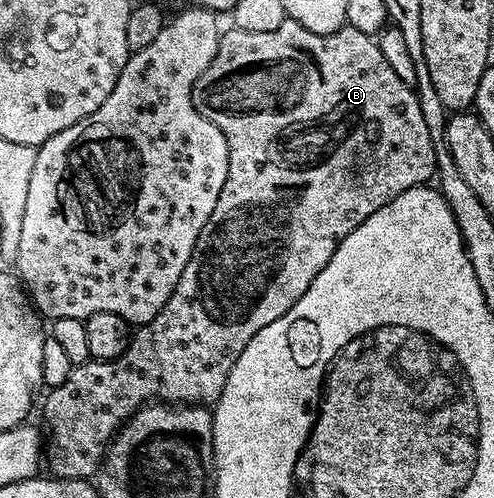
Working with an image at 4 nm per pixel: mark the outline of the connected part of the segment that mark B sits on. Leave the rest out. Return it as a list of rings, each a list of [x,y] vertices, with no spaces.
[[[288,18],[285,22],[281,22],[281,26],[277,26],[277,30],[268,30],[265,34],[253,34],[253,30],[241,30],[234,26],[228,27],[219,37],[219,45],[217,46],[217,54],[213,58],[213,62],[205,74],[201,74],[201,78],[197,78],[197,82],[191,91],[193,98],[193,106],[205,118],[209,118],[209,122],[213,122],[213,126],[217,126],[217,130],[221,130],[221,134],[225,134],[225,142],[229,146],[229,174],[225,178],[225,186],[221,186],[221,195],[217,197],[217,206],[213,206],[213,214],[209,214],[209,222],[205,222],[205,227],[201,229],[201,238],[197,238],[197,246],[193,246],[193,254],[189,258],[189,262],[185,265],[185,271],[182,272],[181,278],[177,282],[177,286],[173,290],[173,294],[169,298],[169,302],[165,302],[165,306],[161,306],[161,314],[157,314],[157,318],[153,318],[148,324],[138,325],[131,333],[131,340],[127,344],[124,352],[116,358],[116,360],[93,360],[89,359],[83,364],[76,364],[69,370],[69,378],[65,378],[65,382],[61,382],[61,386],[50,389],[43,400],[43,420],[47,423],[47,432],[45,428],[45,468],[48,468],[52,477],[61,480],[91,480],[98,473],[99,465],[102,464],[104,456],[107,454],[107,445],[111,439],[119,433],[120,428],[126,424],[129,417],[134,414],[138,408],[144,404],[152,403],[156,400],[159,402],[170,402],[176,406],[211,406],[218,400],[221,390],[225,390],[228,383],[229,372],[233,371],[238,365],[241,354],[247,351],[247,348],[253,343],[256,336],[262,334],[264,330],[271,327],[273,322],[277,322],[277,318],[284,316],[286,312],[292,311],[297,302],[297,298],[301,298],[301,294],[305,294],[313,286],[313,280],[322,272],[326,272],[327,265],[334,261],[337,250],[343,247],[346,240],[350,240],[353,233],[358,232],[362,224],[367,223],[370,216],[375,216],[377,210],[381,210],[381,206],[392,204],[394,200],[398,200],[401,194],[416,191],[427,179],[431,180],[436,175],[435,158],[432,139],[429,138],[429,129],[425,126],[424,115],[421,114],[421,106],[418,105],[416,89],[412,85],[407,84],[401,78],[401,74],[395,73],[393,66],[389,66],[389,62],[385,62],[385,54],[381,54],[379,42],[375,36],[367,36],[361,30],[350,26],[338,28],[333,34],[313,34],[313,30],[305,30],[305,26],[301,26],[296,20]]]

